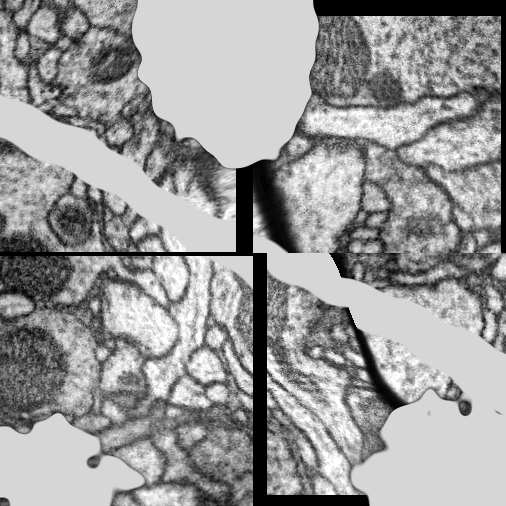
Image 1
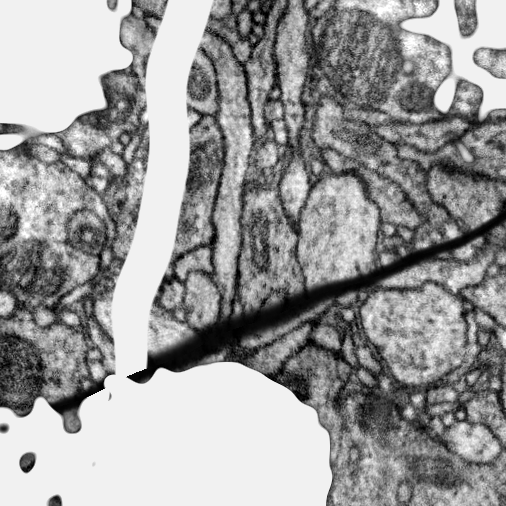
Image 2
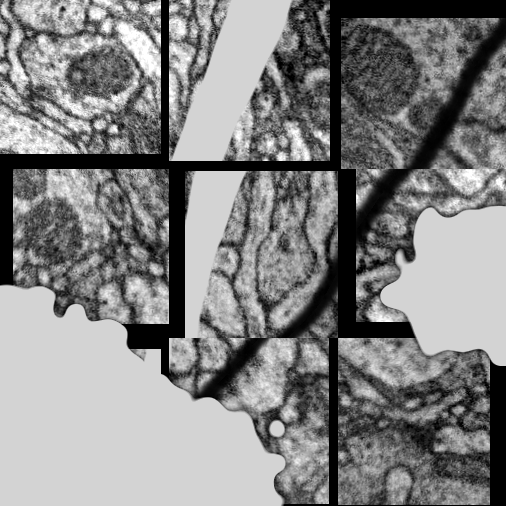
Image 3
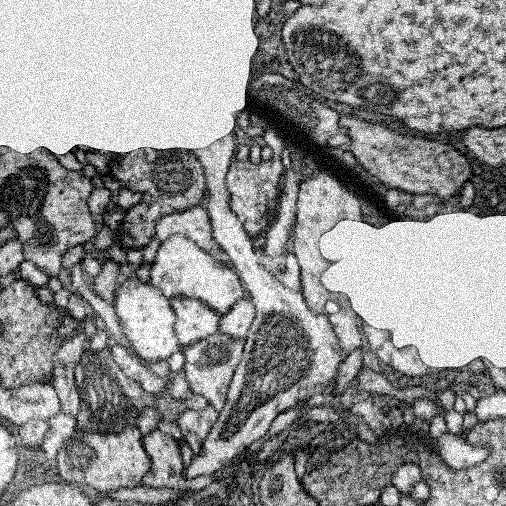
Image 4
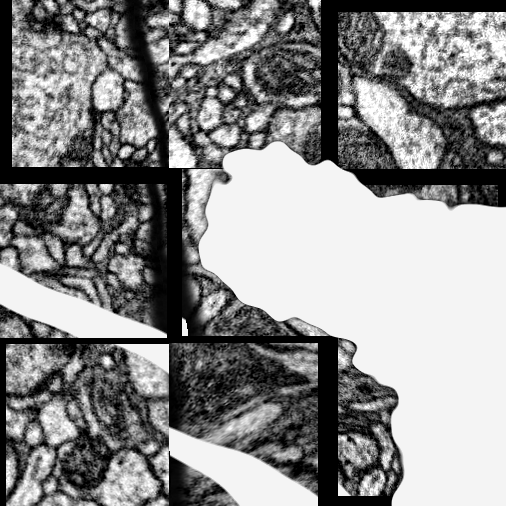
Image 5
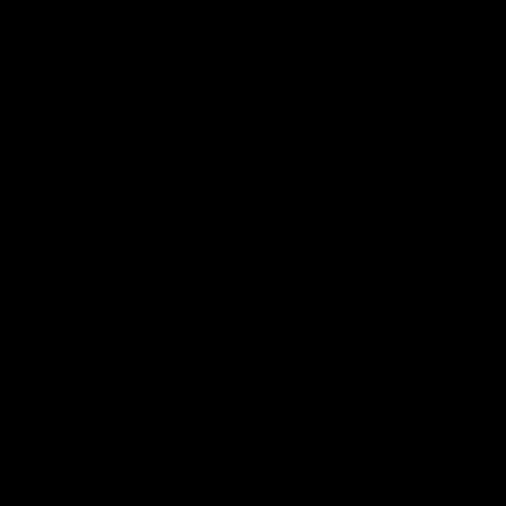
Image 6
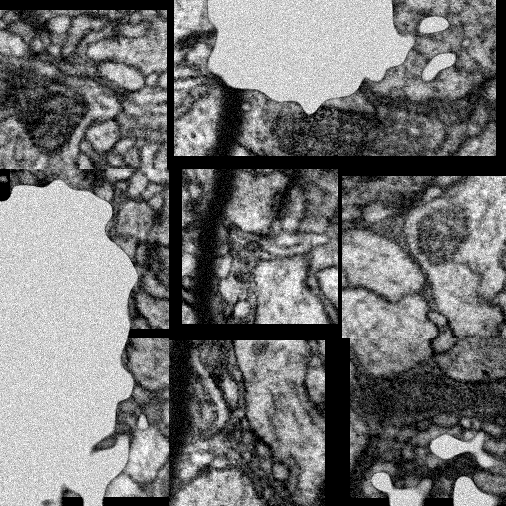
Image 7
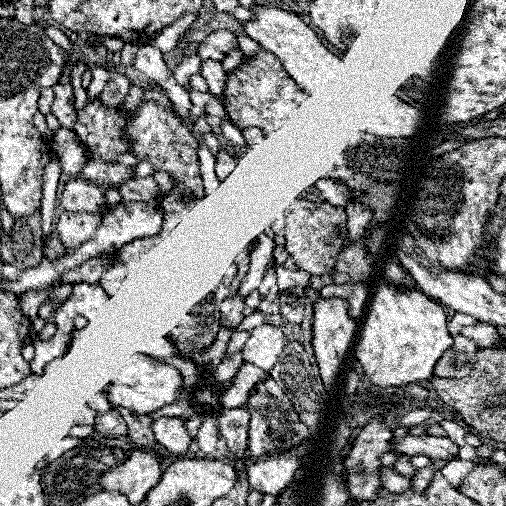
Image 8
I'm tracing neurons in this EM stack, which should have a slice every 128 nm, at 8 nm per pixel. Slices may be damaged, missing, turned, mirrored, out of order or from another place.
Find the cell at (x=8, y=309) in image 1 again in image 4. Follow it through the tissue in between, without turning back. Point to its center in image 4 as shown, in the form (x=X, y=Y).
(x=9, y=256)

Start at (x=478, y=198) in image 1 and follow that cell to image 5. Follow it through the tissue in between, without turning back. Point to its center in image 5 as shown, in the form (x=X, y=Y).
(x=419, y=147)

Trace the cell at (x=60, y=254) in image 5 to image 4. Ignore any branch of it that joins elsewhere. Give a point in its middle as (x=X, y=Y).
(x=8, y=233)

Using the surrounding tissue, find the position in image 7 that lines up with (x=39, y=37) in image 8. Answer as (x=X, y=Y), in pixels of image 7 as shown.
(x=75, y=80)

